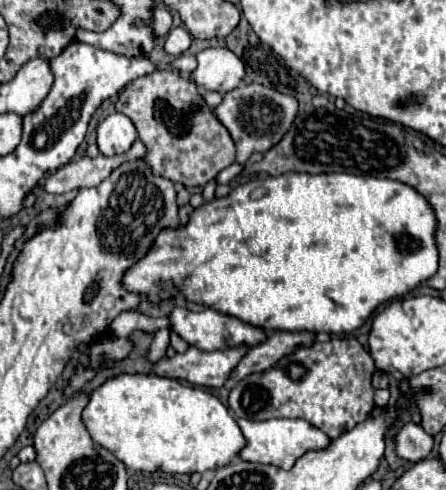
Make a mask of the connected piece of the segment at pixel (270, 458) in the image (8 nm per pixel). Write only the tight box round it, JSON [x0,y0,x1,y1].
[237,419,331,471]

